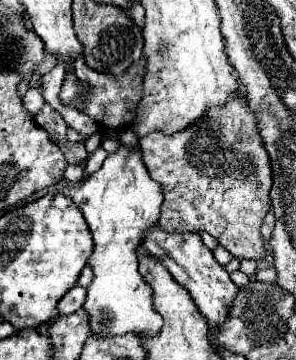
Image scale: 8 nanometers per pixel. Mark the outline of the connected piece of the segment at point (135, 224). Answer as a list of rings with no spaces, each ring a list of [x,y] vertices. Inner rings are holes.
[[[121,144],[115,154],[107,156],[101,170],[81,184],[73,194],[73,202],[83,212],[93,236],[93,254],[87,266],[91,266],[95,278],[87,286],[87,300],[83,304],[91,332],[99,338],[121,334],[155,336],[161,332],[163,320],[153,310],[151,288],[145,286],[137,270],[137,248],[143,244],[147,230],[159,222],[161,184],[149,176],[141,152]]]

